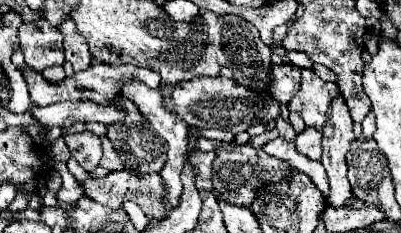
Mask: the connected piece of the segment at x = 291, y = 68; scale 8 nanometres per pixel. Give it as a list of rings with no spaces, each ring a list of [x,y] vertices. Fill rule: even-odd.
[[[281,64],[281,66],[273,66],[271,74],[273,74],[273,82],[271,82],[273,96],[277,96],[281,104],[287,104],[299,90],[301,68],[295,64]]]

